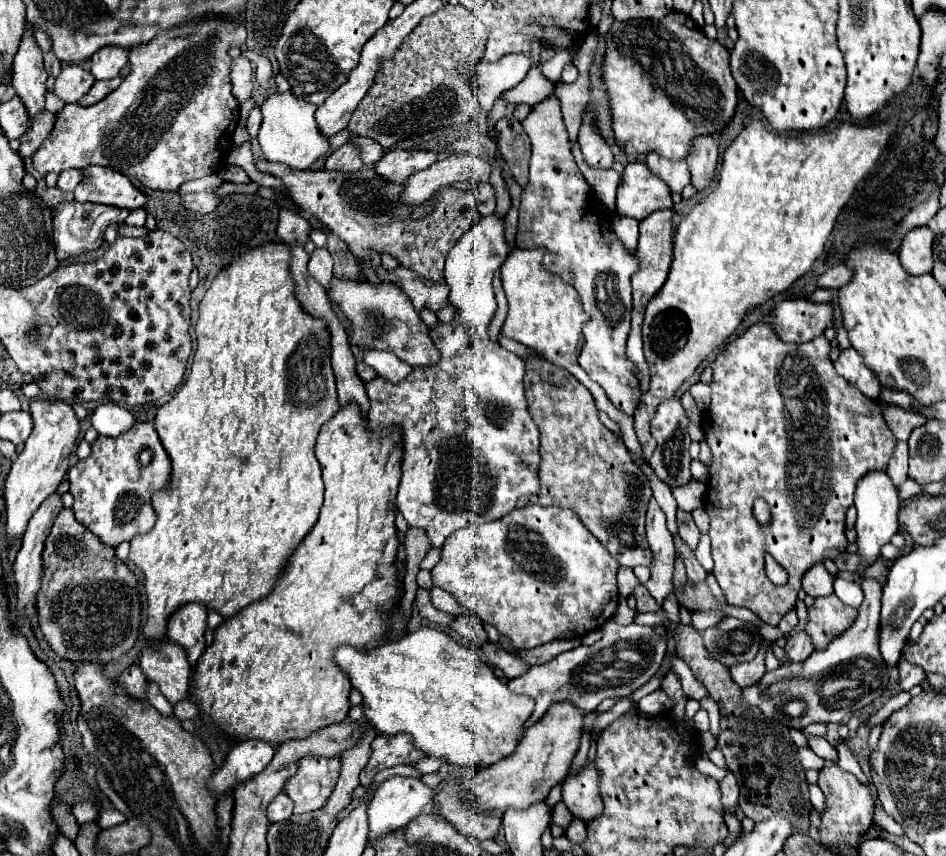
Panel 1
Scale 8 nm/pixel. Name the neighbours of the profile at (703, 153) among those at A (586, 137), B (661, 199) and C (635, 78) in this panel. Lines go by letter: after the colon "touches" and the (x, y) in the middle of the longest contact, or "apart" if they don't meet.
A: apart
B: apart
C: touches (695, 137)

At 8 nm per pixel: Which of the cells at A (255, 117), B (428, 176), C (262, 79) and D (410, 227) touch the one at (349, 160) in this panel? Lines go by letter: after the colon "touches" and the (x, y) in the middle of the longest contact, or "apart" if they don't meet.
A: apart
B: apart
C: apart
D: touches (342, 171)

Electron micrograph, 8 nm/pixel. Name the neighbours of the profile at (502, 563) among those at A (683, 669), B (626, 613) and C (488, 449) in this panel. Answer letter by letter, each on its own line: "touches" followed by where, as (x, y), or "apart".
A: apart
B: touches (616, 607)
C: touches (477, 524)

